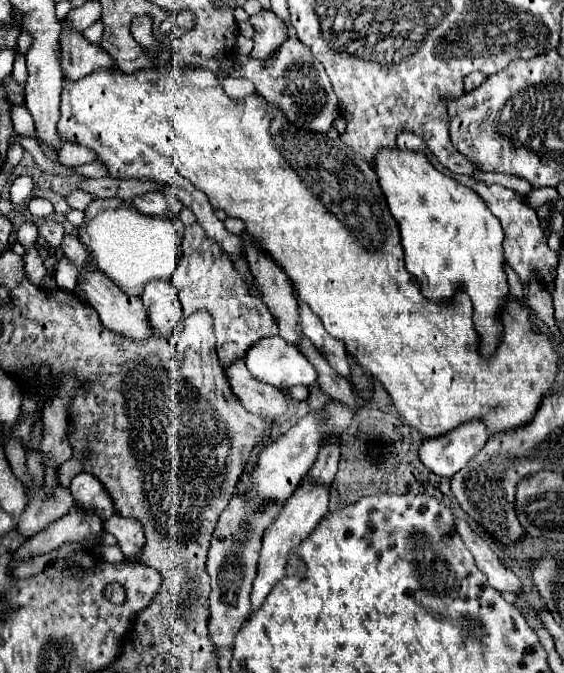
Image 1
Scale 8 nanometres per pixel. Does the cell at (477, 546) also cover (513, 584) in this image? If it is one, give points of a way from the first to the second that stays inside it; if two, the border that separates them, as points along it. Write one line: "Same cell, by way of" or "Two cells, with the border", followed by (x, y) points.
Same cell, by way of (486, 564)

